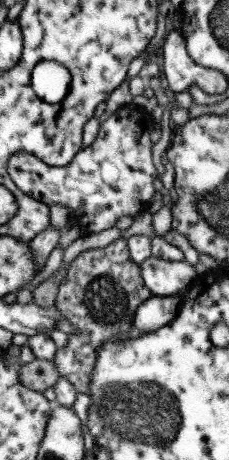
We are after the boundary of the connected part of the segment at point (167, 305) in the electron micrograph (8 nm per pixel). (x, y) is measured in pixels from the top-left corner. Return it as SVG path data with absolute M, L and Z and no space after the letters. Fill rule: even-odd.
M152 296L143 301L133 317L134 329L153 332L174 319L180 305L181 296Z

